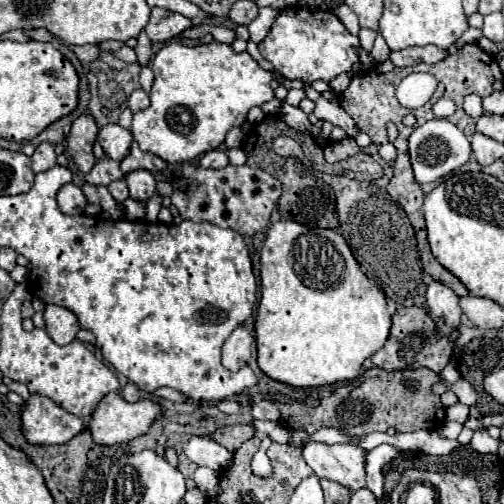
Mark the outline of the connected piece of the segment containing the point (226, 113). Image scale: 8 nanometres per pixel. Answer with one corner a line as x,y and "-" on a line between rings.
172,41
156,53
152,71
154,85
150,91
150,107
134,113
130,133
144,153
158,155
166,163
192,161
210,149
218,149
224,143
228,129
232,129
234,125
242,125
246,121
246,113
254,105
262,105
274,99
274,91
270,89
272,73
262,69
248,53
234,53
230,45
218,41
200,47
186,47
178,41

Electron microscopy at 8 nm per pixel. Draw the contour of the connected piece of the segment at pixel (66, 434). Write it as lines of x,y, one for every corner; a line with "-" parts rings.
30,395
24,437
34,445
62,445
84,431
80,417
64,411
52,399

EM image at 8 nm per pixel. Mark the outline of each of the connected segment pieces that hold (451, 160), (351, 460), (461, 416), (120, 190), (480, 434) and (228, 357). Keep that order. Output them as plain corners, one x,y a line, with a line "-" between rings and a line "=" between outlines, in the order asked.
432,119
432,121
426,121
424,125
414,129
414,133
408,139
408,151
410,151
416,181
430,183
430,181
436,181
440,177
452,173
460,165
468,163
470,155
472,155
472,145
470,145
470,139
450,121
=
310,441
302,449
304,461
314,469
318,477
326,477
356,491
366,485
364,481
364,449
358,445
324,445
=
456,403
456,405
448,407
446,409
446,419
458,421
458,423
466,423
466,419
468,419
468,407
462,405
462,403
=
124,179
112,181
112,183
108,185
108,191
112,193
112,197
114,197
118,203
122,203
124,199
128,199
128,185
126,185
=
476,431
472,441
470,441
470,447
476,449
478,453
496,453
500,441
498,439
492,439
488,435
488,431
=
238,325
222,345
222,365
230,371
236,371
246,365
252,353
252,343
252,333
244,325

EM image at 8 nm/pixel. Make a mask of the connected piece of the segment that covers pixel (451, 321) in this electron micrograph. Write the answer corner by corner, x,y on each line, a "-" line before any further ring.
430,281
426,291
426,303
432,317
444,319
448,325
460,325
462,309
458,305
458,295
452,293
452,289
448,289
446,285

